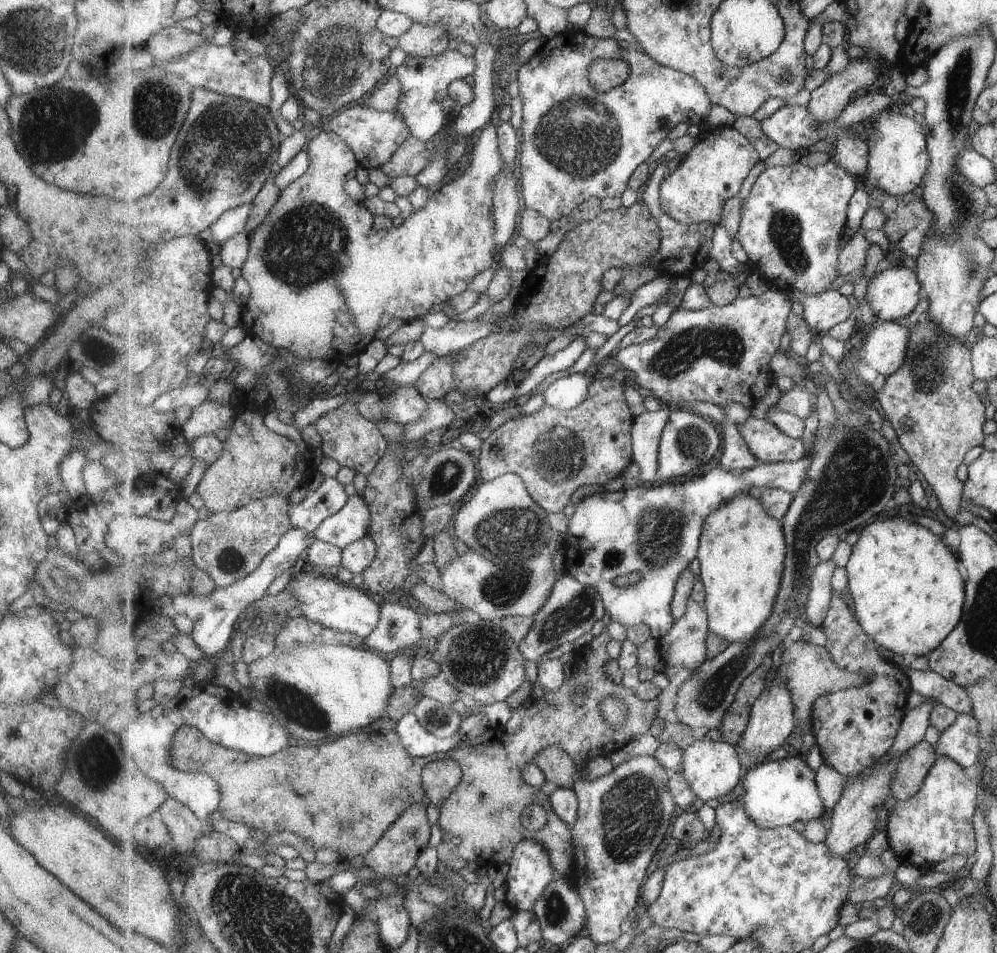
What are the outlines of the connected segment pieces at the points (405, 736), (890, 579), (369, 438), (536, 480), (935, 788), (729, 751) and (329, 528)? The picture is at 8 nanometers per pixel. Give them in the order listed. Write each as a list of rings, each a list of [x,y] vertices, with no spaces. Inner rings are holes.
[[[414,713],[403,716],[394,730],[398,733],[400,742],[409,755],[418,758],[432,754],[445,754],[455,749],[462,740],[459,732],[449,740],[435,737],[421,725]]]
[[[903,518],[874,521],[861,529],[860,538],[852,546],[852,554],[845,567],[849,591],[857,621],[883,653],[901,655],[905,659],[928,656],[956,631],[964,618],[966,600],[966,583],[959,572],[958,560],[956,550],[947,546],[937,534]]]
[[[357,374],[347,381],[343,389],[345,393],[351,390],[358,393],[322,418],[317,419],[313,425],[321,437],[321,448],[325,456],[337,461],[341,467],[348,467],[357,473],[368,476],[373,473],[373,470],[376,470],[381,457],[390,448],[390,443],[387,442],[387,438],[383,438],[377,424],[373,420],[367,419],[361,413],[359,406],[361,394],[375,390],[374,376]]]
[[[594,376],[587,399],[577,408],[559,411],[553,407],[543,406],[538,412],[511,419],[500,428],[491,432],[484,440],[476,454],[480,481],[491,481],[495,478],[514,473],[524,480],[532,498],[549,513],[561,513],[567,504],[574,502],[577,488],[583,486],[607,484],[609,480],[621,478],[622,474],[634,462],[632,448],[632,431],[636,416],[629,407],[625,386],[613,377]]]
[[[941,757],[929,772],[928,778],[917,794],[908,800],[897,801],[890,810],[886,829],[887,840],[889,847],[897,854],[900,864],[909,864],[918,868],[925,867],[930,870],[953,856],[976,855],[978,845],[974,817],[978,810],[980,794],[981,786],[971,771],[965,770],[952,759]]]
[[[697,741],[683,752],[683,757],[683,777],[689,782],[689,787],[699,803],[725,796],[741,783],[744,776],[735,745],[727,741]]]
[[[355,494],[342,510],[319,526],[313,537],[344,550],[369,535],[370,521],[369,506],[362,496]]]

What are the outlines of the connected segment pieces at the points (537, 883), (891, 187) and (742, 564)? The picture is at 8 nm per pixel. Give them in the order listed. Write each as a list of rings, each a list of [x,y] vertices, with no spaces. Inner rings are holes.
[[[522,841],[508,864],[504,902],[513,912],[532,911],[547,886],[560,876],[551,865],[550,855],[534,841]]]
[[[896,107],[884,111],[872,123],[867,140],[870,155],[866,187],[885,190],[889,195],[912,193],[924,181],[931,165],[928,138],[925,137],[923,126],[917,120],[899,113]]]
[[[737,496],[733,501],[730,500],[729,504],[723,506],[720,510],[713,512],[713,514],[709,516],[708,521],[705,522],[704,534],[700,541],[698,560],[700,562],[700,580],[704,583],[706,589],[706,606],[708,610],[709,627],[711,627],[713,635],[722,637],[727,643],[749,643],[753,637],[757,637],[760,634],[761,628],[769,621],[769,618],[773,615],[776,608],[777,598],[780,594],[780,589],[782,588],[782,581],[784,580],[786,554],[787,539],[784,534],[782,522],[773,518],[773,516],[770,516],[760,500],[753,498],[753,496]]]

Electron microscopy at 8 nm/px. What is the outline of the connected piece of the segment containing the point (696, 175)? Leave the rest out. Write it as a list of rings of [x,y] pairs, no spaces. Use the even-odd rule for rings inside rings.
[[[733,127],[710,128],[696,136],[696,142],[683,162],[663,182],[660,206],[666,214],[685,225],[722,222],[725,204],[741,192],[749,172],[760,162],[755,146]]]

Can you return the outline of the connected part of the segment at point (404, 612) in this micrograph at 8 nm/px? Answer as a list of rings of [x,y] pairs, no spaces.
[[[403,601],[397,604],[382,604],[380,625],[365,640],[365,646],[379,654],[392,657],[401,654],[423,639],[421,614]]]

